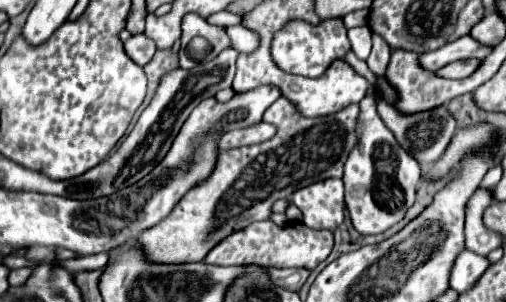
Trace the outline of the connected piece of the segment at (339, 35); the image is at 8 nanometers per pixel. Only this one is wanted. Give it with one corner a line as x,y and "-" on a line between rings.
342,18
322,20
318,26
308,26
306,22
290,22
280,32
276,32
272,42
272,58
284,72
310,78
320,76
330,66
332,60
344,58
348,50
350,42
346,38
346,28
342,24

